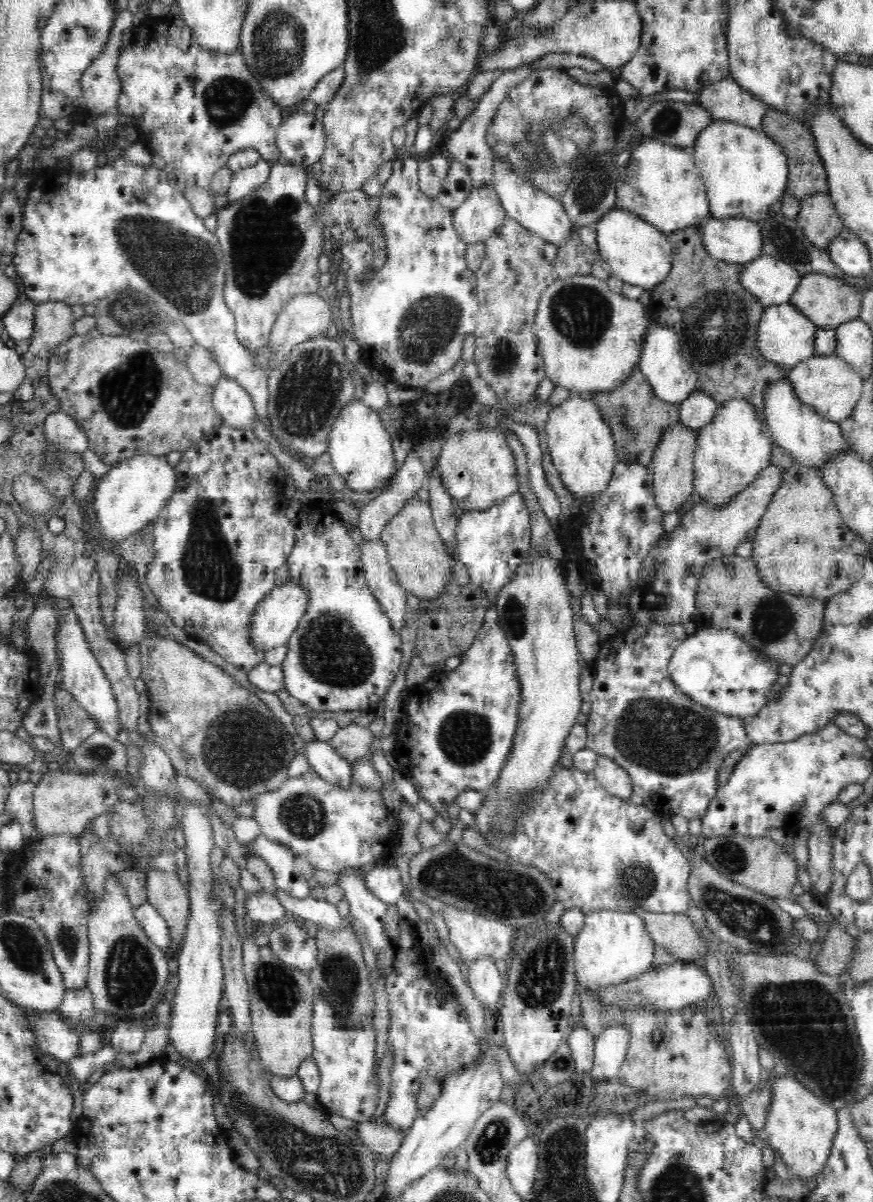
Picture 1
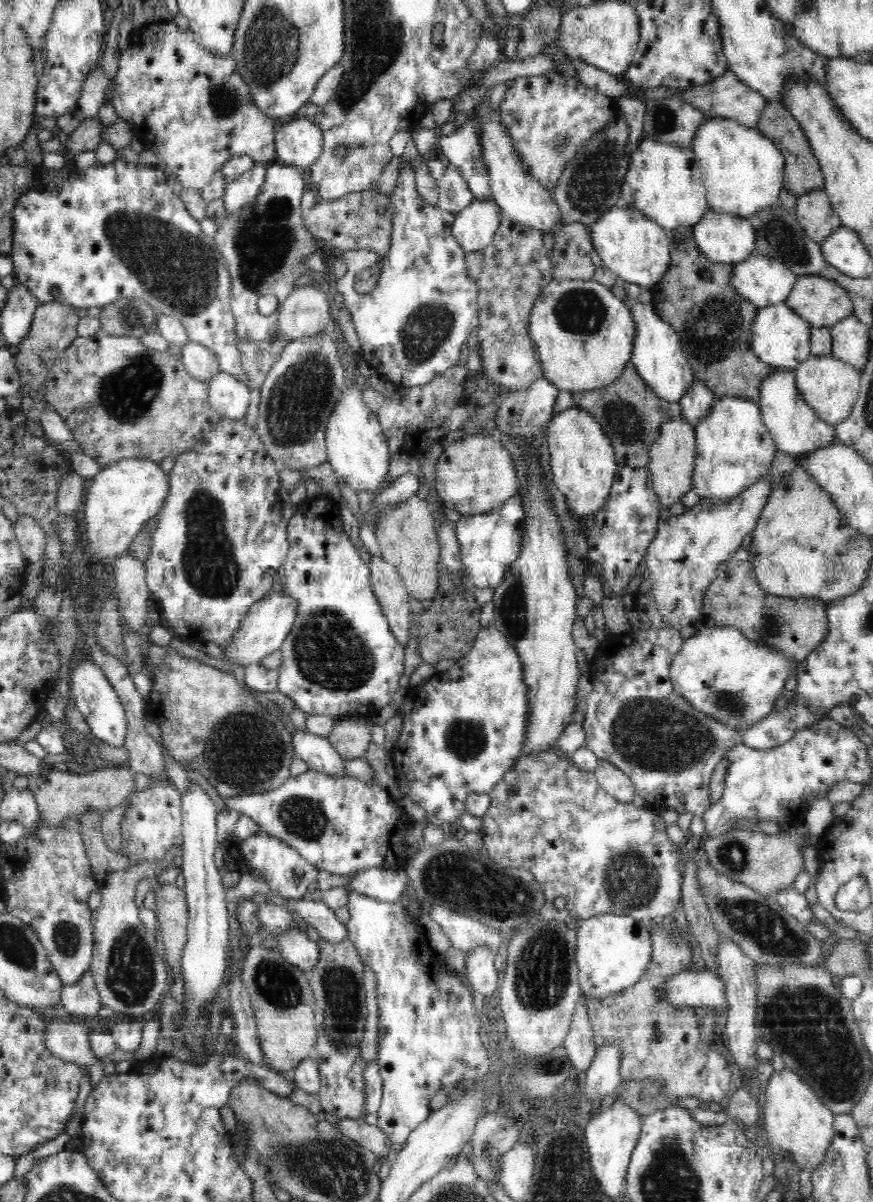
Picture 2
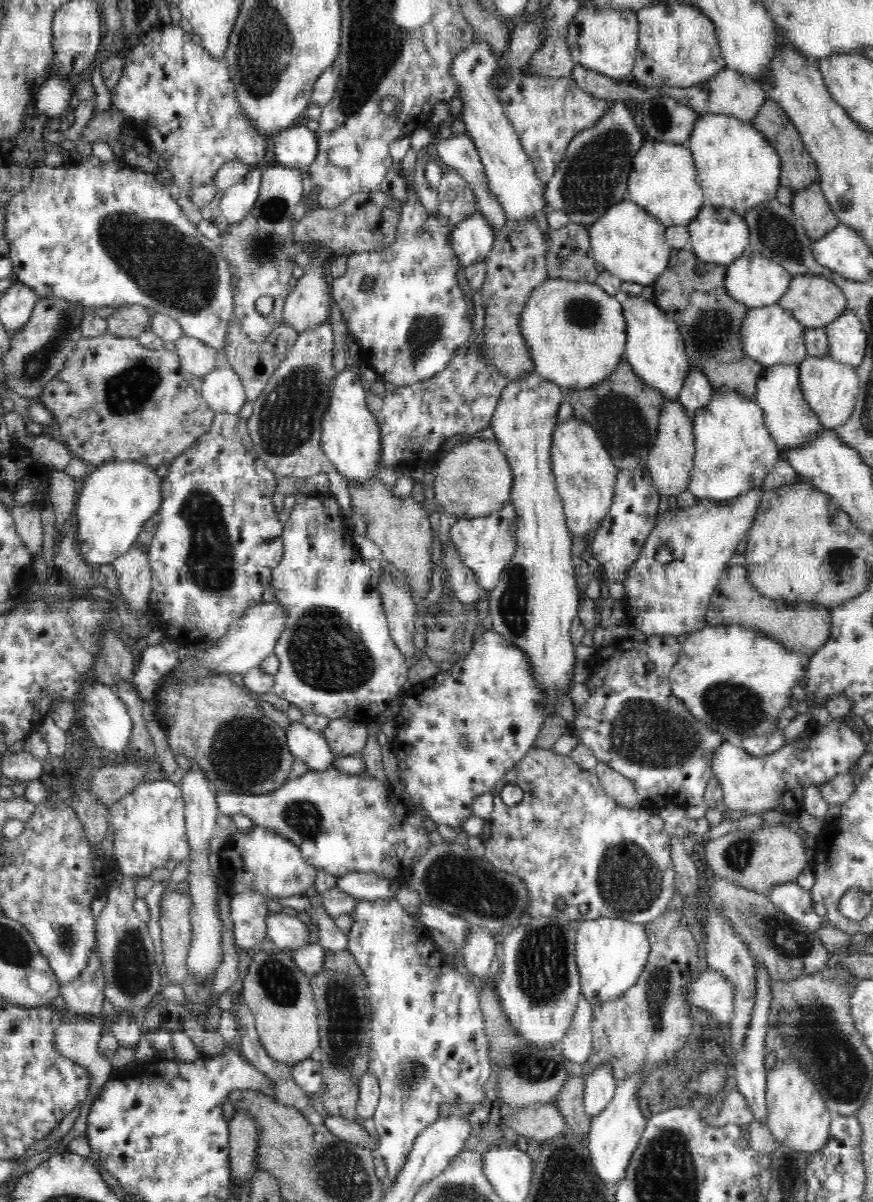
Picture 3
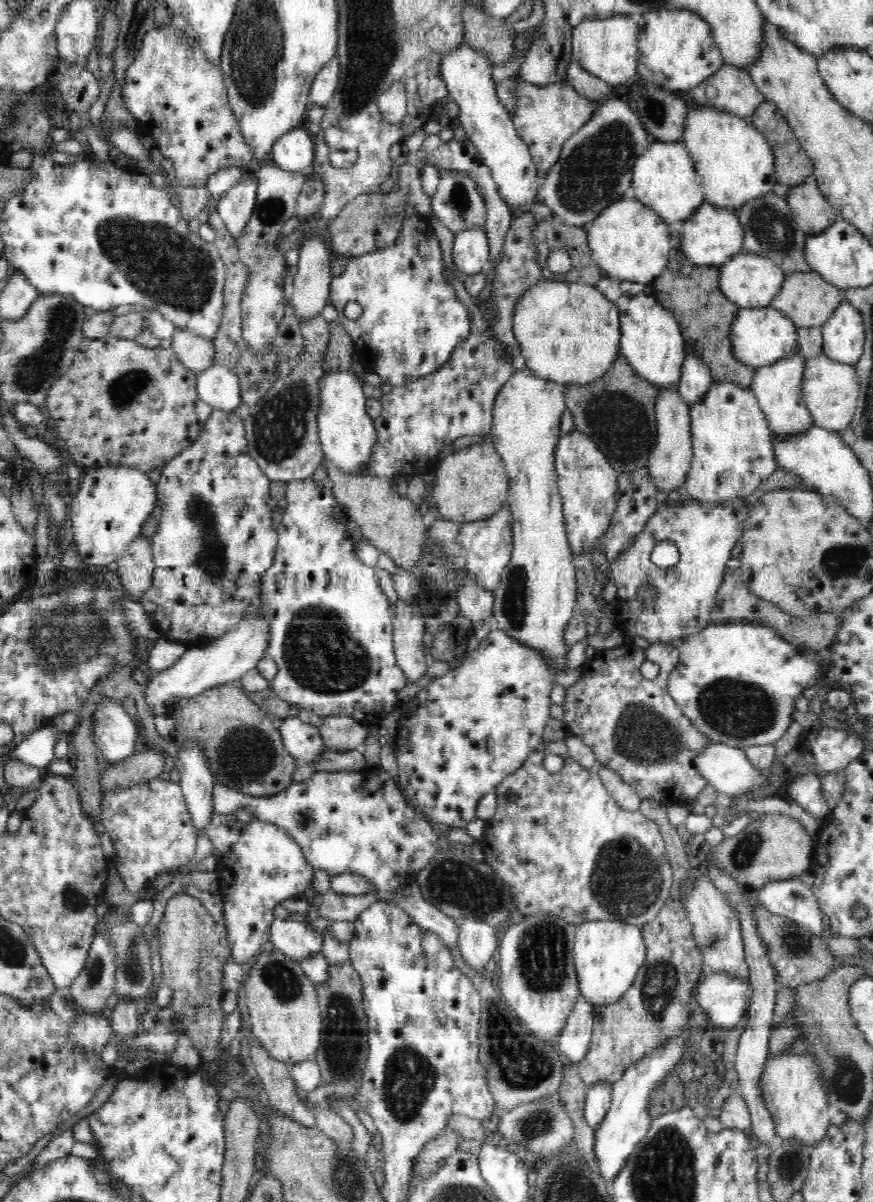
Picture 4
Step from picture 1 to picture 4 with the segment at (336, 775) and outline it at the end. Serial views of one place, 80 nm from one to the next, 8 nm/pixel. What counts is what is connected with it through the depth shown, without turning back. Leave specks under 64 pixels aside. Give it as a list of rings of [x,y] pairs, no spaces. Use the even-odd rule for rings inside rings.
[[[284,717],[278,728],[286,750],[297,760],[311,765],[326,749],[318,726],[302,722],[299,717]]]

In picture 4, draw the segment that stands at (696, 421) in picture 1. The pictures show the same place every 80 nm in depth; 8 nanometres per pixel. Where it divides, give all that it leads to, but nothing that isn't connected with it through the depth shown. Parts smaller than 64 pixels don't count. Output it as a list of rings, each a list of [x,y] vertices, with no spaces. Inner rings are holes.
[[[687,354],[676,388],[684,402],[696,404],[703,399],[712,382],[709,365],[698,354]]]

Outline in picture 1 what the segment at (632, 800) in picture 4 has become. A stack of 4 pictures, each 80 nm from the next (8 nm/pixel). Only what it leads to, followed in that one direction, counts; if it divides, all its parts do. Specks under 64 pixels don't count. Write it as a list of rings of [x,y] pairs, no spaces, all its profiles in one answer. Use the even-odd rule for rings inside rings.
[[[598,756],[597,766],[593,774],[598,783],[607,790],[607,792],[628,801],[633,793],[633,785],[628,772],[620,767],[611,758]]]

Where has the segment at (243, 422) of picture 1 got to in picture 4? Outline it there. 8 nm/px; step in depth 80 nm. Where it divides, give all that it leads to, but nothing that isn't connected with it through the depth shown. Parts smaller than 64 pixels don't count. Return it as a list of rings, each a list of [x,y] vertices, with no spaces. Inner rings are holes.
[[[217,363],[197,374],[195,389],[200,400],[214,409],[234,411],[242,403],[236,373]]]

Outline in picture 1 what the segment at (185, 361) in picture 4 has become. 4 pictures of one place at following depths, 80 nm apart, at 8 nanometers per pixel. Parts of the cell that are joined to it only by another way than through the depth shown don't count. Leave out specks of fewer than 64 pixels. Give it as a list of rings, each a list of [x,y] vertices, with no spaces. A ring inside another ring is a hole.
[[[192,345],[188,349],[185,366],[192,373],[196,382],[203,385],[216,385],[224,377],[212,352],[200,345]]]

